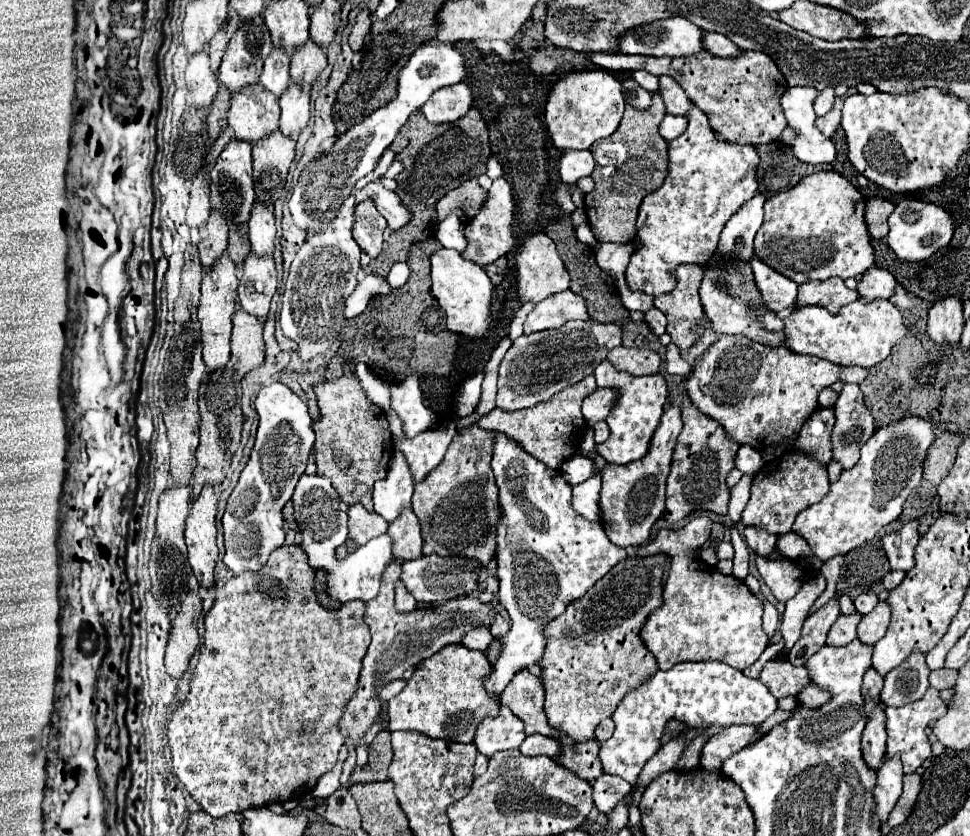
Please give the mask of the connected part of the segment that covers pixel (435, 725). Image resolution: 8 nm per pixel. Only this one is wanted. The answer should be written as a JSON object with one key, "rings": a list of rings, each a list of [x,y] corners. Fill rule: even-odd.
{"rings":[[[461,644],[445,646],[431,658],[423,660],[407,680],[405,688],[387,702],[389,730],[421,732],[429,738],[443,738],[469,744],[479,722],[485,716],[499,714],[499,700],[491,698],[483,688],[483,678],[489,676],[491,664],[485,652],[469,650]]]}

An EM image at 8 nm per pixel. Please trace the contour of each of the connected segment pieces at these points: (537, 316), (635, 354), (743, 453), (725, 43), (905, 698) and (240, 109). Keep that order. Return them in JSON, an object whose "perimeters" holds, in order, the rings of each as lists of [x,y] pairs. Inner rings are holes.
{"perimeters":[[[[559,292],[535,304],[525,320],[525,334],[549,328],[561,328],[569,320],[587,320],[585,298],[575,292]]],[[[619,346],[609,351],[607,359],[611,360],[619,370],[625,370],[637,376],[655,374],[661,368],[661,358],[653,350]]],[[[741,446],[735,456],[735,462],[737,470],[741,470],[743,474],[755,474],[763,466],[761,454],[753,446]]],[[[703,30],[703,42],[705,44],[705,50],[715,54],[715,56],[739,56],[739,48],[723,34],[717,34],[717,32],[705,32]]],[[[913,652],[901,666],[893,668],[885,676],[885,686],[881,690],[881,702],[885,706],[905,706],[909,702],[921,700],[929,688],[929,668],[921,652]]],[[[253,84],[253,88],[241,88],[241,92],[231,98],[227,120],[237,140],[255,144],[279,128],[277,96],[261,88],[261,84]]]]}

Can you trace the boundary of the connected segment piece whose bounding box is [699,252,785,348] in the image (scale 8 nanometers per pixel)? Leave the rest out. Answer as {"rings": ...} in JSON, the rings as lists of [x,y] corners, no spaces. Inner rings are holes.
{"rings":[[[713,252],[709,258],[709,264],[703,266],[705,274],[699,286],[701,304],[705,308],[705,316],[711,320],[713,330],[719,334],[743,334],[755,342],[761,342],[765,346],[785,346],[781,344],[781,318],[775,312],[769,312],[765,308],[765,302],[761,300],[761,292],[755,286],[751,264],[731,264],[729,268],[721,270],[721,256]]]}

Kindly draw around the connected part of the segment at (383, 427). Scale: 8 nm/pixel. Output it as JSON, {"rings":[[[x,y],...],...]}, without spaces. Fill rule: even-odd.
{"rings":[[[343,374],[335,380],[317,382],[315,396],[321,410],[321,420],[313,422],[313,456],[317,474],[327,478],[331,476],[333,488],[339,492],[339,498],[345,504],[351,506],[361,502],[367,510],[373,510],[373,484],[385,476],[389,456],[393,456],[393,438],[385,412],[367,398],[357,374]]]}

